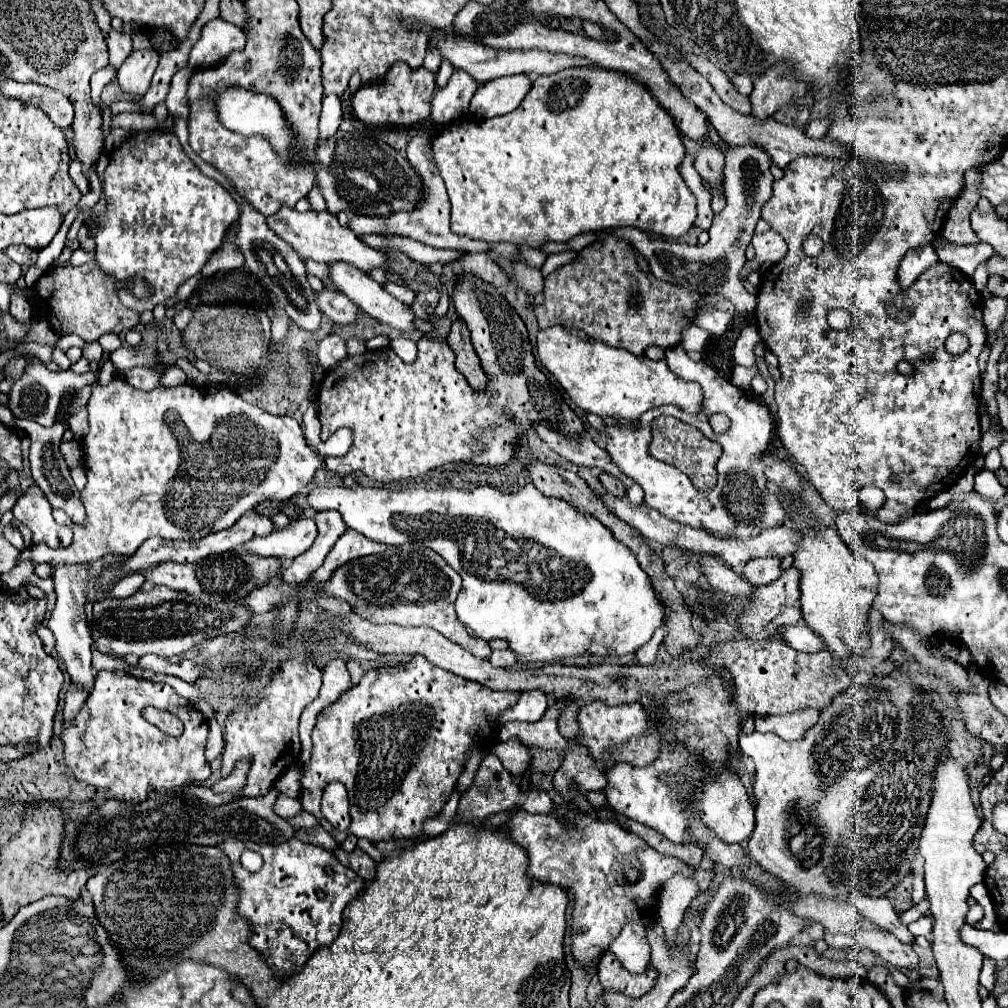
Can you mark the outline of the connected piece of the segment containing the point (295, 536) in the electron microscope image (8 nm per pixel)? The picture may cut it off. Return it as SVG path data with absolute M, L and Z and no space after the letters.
M297 519L297 521L291 521L285 529L273 531L271 535L265 535L265 537L251 539L249 543L245 543L245 549L261 557L295 559L297 555L305 553L313 545L315 537L317 537L315 521Z

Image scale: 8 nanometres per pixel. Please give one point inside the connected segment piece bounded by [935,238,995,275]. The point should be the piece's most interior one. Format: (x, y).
(966, 258)

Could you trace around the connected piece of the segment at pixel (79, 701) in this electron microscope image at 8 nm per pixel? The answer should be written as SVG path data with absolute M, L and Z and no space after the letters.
M73 685L69 687L69 691L65 695L65 709L63 709L67 723L73 721L73 717L77 715L77 709L83 705L85 699L87 699L87 693L83 693L83 689L75 689Z

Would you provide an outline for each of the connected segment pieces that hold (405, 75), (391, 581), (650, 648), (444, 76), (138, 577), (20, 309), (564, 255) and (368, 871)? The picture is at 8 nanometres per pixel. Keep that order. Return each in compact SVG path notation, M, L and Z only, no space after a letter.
M399 61L391 67L383 83L375 83L371 87L361 87L351 97L353 115L359 117L368 127L381 128L383 125L413 125L429 117L429 103L435 89L435 75L425 67L411 69L407 63Z
M399 545L389 547L379 555L349 561L341 565L335 575L319 587L319 591L345 599L357 615L371 623L393 623L399 627L431 627L453 643L471 651L475 657L491 657L489 643L485 639L469 635L455 615L455 599L461 591L459 573L455 573L441 555L427 547L415 551L415 545Z
M659 629L659 631L653 633L653 637L651 637L643 647L637 649L637 653L635 653L637 665L641 665L641 667L653 667L653 665L655 665L657 649L659 649L659 643L663 641L663 637L665 637L665 631Z
M443 59L443 61L441 61L441 67L439 67L439 71L437 71L437 85L443 87L443 85L449 81L449 77L451 77L453 71L455 71L455 67L451 67L451 65L447 63L447 59Z
M129 573L129 575L121 577L121 579L115 583L115 587L111 589L109 597L115 597L115 599L129 597L129 595L133 595L135 591L139 591L139 589L141 589L143 581L145 581L145 577L143 577L141 573Z
M15 293L11 297L11 315L17 319L17 321L27 321L31 317L31 303L23 299L23 295Z
M567 250L560 253L549 254L545 265L541 267L542 275L549 275L559 267L570 263L577 257L577 253L578 252L573 250Z
M333 849L331 853L337 857L339 863L353 869L363 881L371 881L375 877L375 861L361 849L353 849L351 853L345 853L343 849Z

